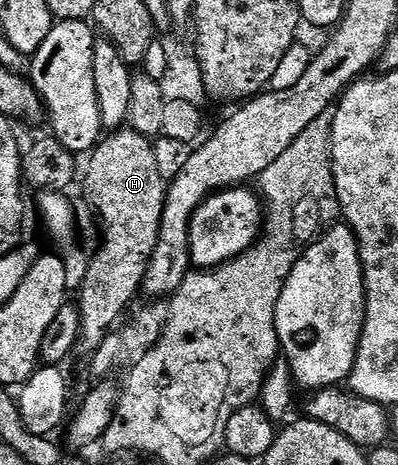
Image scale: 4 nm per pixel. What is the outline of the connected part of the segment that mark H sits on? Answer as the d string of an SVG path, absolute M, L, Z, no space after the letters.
M132 130L113 132L104 137L88 157L83 190L91 206L93 218L99 226L101 242L97 252L93 252L90 257L85 280L77 294L77 298L81 300L78 300L77 304L81 320L81 337L75 347L78 355L81 353L92 356L100 348L129 302L137 292L140 293L144 283L146 263L149 262L158 240L168 190L168 183L166 179L163 180L159 160L152 146L147 138Z

